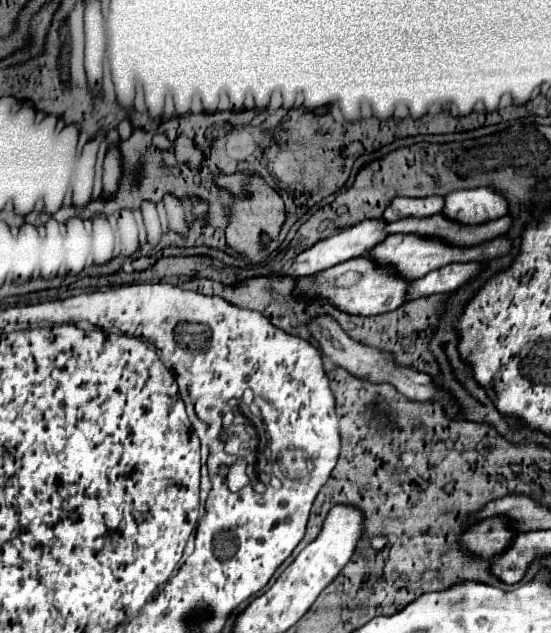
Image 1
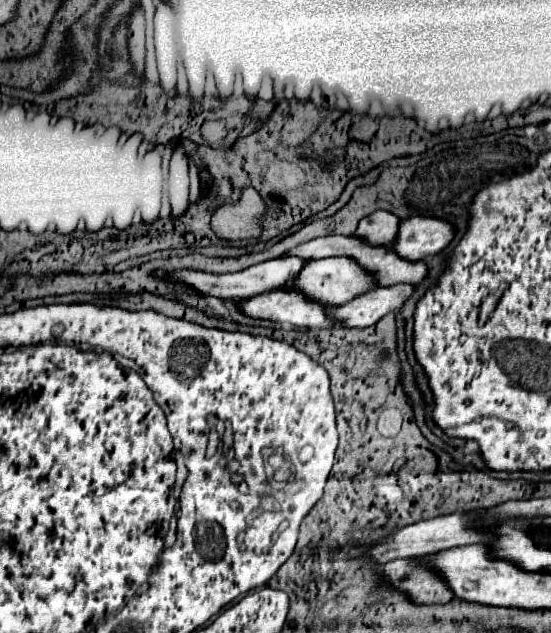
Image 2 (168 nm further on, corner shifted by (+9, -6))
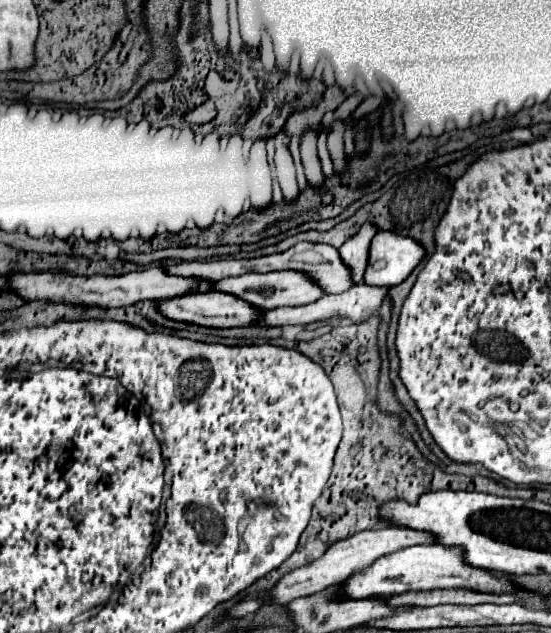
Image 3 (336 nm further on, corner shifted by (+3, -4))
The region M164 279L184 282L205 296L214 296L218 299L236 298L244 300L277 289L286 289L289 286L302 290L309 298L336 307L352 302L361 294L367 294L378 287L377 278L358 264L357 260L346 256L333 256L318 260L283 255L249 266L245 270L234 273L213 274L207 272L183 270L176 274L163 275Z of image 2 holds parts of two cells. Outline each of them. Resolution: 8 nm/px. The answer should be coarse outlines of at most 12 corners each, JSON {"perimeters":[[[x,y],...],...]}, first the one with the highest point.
{"perimeters":[[[272,258],[234,273],[163,278],[240,301],[289,288],[309,258]],[[346,256],[310,260],[291,287],[336,307],[378,287]]]}

